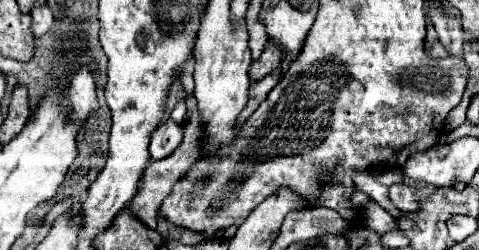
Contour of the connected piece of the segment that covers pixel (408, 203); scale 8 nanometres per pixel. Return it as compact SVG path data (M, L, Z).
M406 184L390 186L390 200L402 212L418 212L418 198L416 198L414 190L408 188Z

